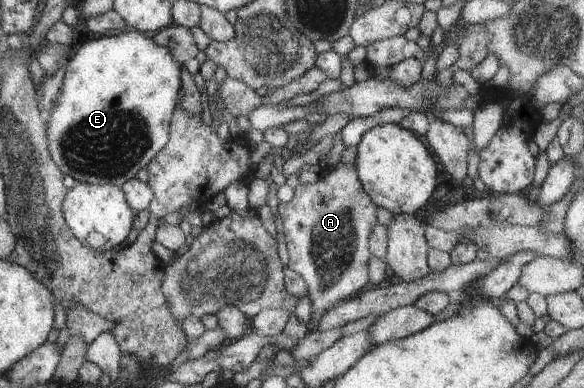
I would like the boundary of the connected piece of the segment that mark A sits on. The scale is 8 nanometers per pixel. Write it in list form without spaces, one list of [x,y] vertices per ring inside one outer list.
[[[338,162],[332,170],[321,170],[320,180],[314,184],[299,184],[290,202],[278,204],[282,230],[290,260],[288,268],[306,281],[308,296],[312,303],[312,320],[320,320],[324,312],[343,303],[345,298],[357,296],[371,283],[371,234],[376,226],[376,204],[356,176],[355,164]]]

